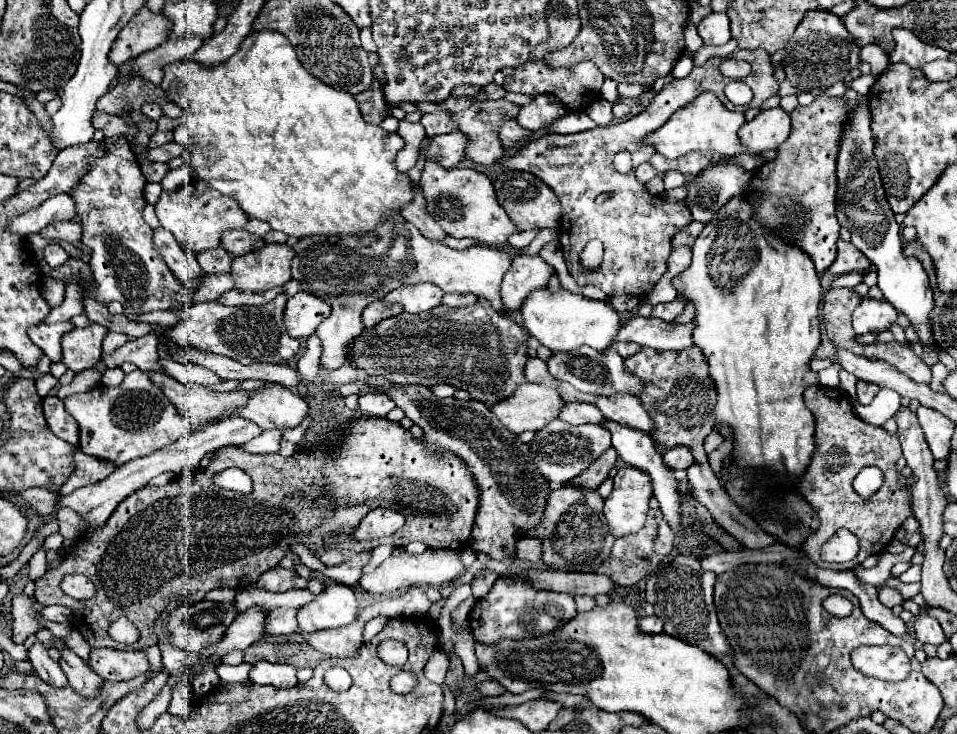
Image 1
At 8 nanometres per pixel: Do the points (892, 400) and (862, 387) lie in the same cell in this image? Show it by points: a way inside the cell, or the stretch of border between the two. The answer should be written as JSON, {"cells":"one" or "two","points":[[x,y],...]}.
{"cells":"two","points":[[857,397],[857,400],[862,405],[869,405],[874,400],[876,393],[878,393],[879,391],[879,388]]}

